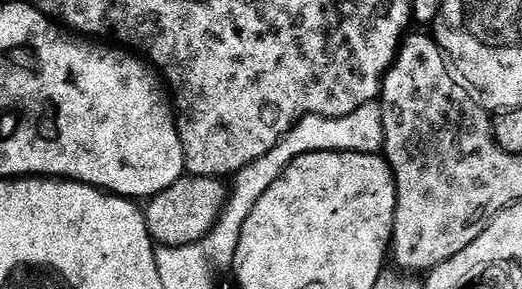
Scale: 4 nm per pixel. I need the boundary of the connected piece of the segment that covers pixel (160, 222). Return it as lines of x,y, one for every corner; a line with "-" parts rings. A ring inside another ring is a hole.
179,177
166,191
157,193
147,202
143,210
148,224
148,233
157,246
178,248
203,242
216,226
217,219
224,209
229,190
223,180
214,177

